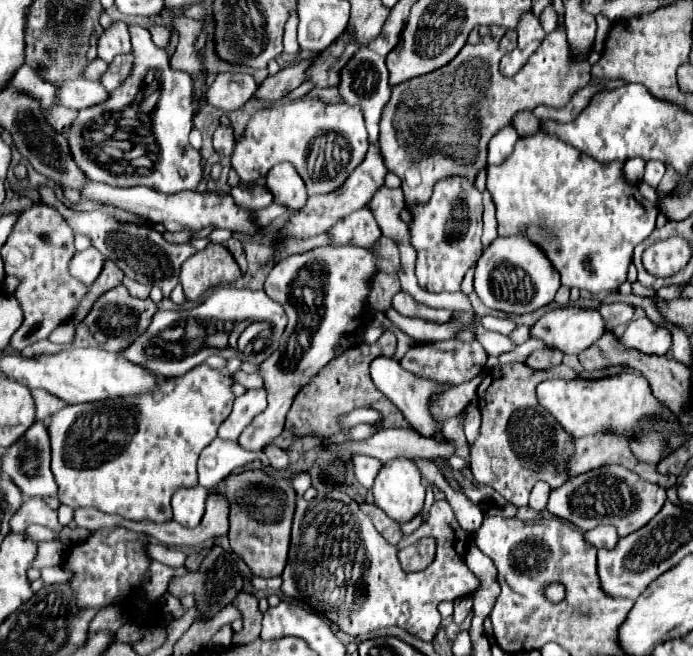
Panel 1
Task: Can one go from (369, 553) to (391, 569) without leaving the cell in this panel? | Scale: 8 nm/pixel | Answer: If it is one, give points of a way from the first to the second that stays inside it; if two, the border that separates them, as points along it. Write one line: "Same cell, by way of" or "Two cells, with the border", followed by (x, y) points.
Same cell, by way of (381, 569)

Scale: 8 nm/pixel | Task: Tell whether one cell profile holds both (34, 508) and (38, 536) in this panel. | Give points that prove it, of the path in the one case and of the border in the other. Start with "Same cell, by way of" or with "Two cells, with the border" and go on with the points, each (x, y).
Two cells, with the border (24, 533), (24, 531), (31, 524), (37, 523), (41, 526), (46, 526), (47, 528), (50, 528), (54, 533), (57, 534)

